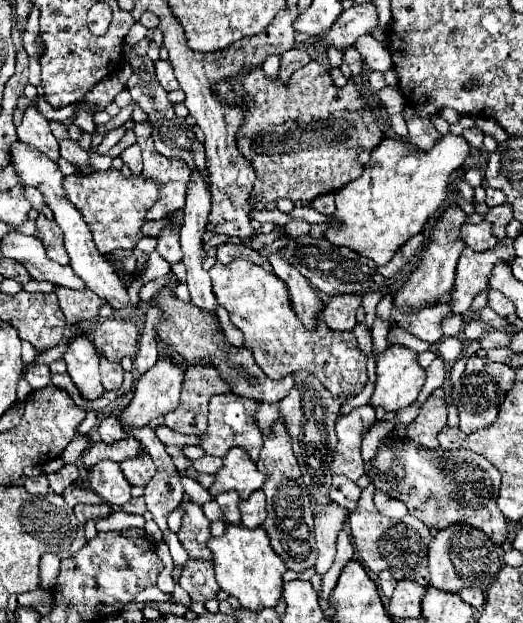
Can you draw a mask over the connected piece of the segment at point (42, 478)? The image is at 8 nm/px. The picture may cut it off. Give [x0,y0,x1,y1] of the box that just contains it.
[24,475,50,493]

